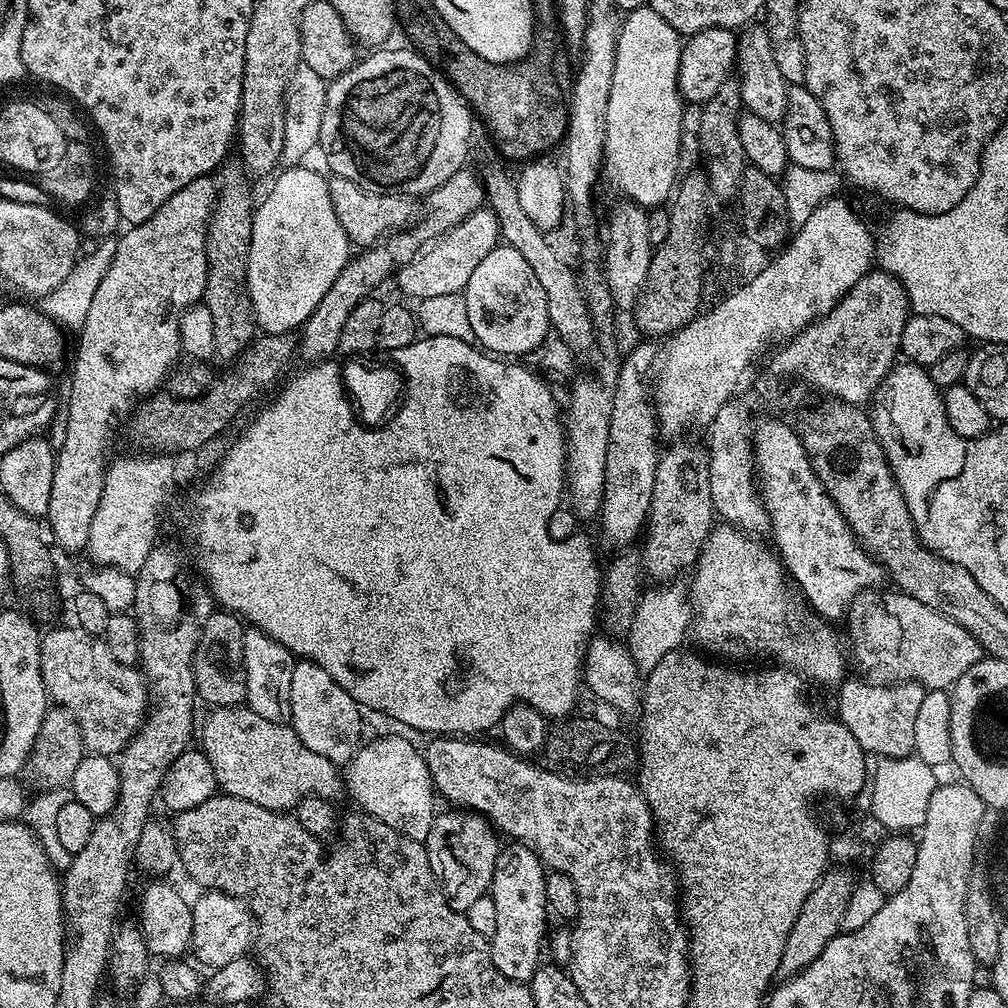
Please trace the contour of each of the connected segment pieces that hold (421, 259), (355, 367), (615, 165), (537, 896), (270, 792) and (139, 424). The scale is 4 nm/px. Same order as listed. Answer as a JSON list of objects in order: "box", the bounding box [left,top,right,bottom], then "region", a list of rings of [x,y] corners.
[{"box":[394,206,501,302],"region":[[[482,206],[477,212],[472,212],[458,226],[454,226],[450,231],[445,232],[443,236],[431,241],[409,264],[401,264],[395,273],[394,281],[408,296],[413,296],[416,302],[426,298],[438,298],[438,294],[463,293],[466,282],[470,282],[470,274],[474,274],[478,262],[490,254],[501,243],[500,223],[493,214],[491,208]]]},{"box":[343,348,408,432],"region":[[[400,348],[393,352],[381,351],[380,356],[376,355],[343,361],[344,390],[361,426],[374,432],[388,432],[388,428],[404,416],[404,408],[408,408],[408,372],[404,372],[404,364],[400,364]]]},{"box":[602,6,686,210],"region":[[[647,6],[627,13],[623,17],[616,33],[614,82],[610,82],[610,98],[606,102],[606,114],[604,115],[604,162],[602,165],[602,176],[603,179],[608,179],[610,187],[617,188],[624,195],[621,197],[627,198],[633,204],[639,204],[645,210],[658,208],[669,203],[670,197],[673,195],[678,183],[678,177],[682,172],[682,167],[680,168],[680,139],[684,136],[684,108],[686,109],[686,101],[680,95],[680,87],[678,86],[678,62],[680,61],[681,47],[681,33],[676,32],[674,26],[670,26],[670,22],[666,22],[666,18],[662,18],[662,14],[658,14]]]},{"box":[490,842,550,982],"region":[[[519,842],[509,845],[509,848],[499,849],[492,875],[490,895],[494,911],[498,914],[498,926],[494,926],[490,947],[494,966],[503,976],[528,982],[541,963],[540,947],[544,944],[544,927],[550,917],[546,898],[546,868],[533,848]]]},{"box":[198,706,342,813],"region":[[[247,706],[235,708],[213,707],[212,712],[204,720],[204,729],[199,729],[198,744],[206,754],[210,766],[214,766],[216,783],[221,793],[234,798],[246,798],[246,802],[254,802],[271,812],[287,813],[296,805],[312,797],[329,802],[342,792],[342,776],[337,765],[331,764],[322,754],[314,754],[298,738],[298,734],[288,724],[270,722],[262,718],[262,714],[254,714]]]},{"box":[131,332,297,454],"region":[[[296,332],[260,334],[245,352],[240,353],[235,363],[217,376],[204,368],[208,366],[192,366],[196,368],[188,368],[185,372],[173,371],[166,387],[151,393],[131,413],[132,440],[140,447],[137,449],[152,454],[195,453],[215,436],[227,433],[228,423],[243,410],[244,403],[258,399],[287,370],[297,352]]]}]

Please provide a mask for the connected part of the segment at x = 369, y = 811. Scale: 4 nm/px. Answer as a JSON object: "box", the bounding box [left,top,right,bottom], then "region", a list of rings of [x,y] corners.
{"box":[346,736,437,841],"region":[[[380,736],[369,744],[368,741],[361,743],[356,749],[355,756],[348,761],[346,771],[348,771],[348,776],[346,772],[346,792],[352,795],[352,800],[356,803],[353,805],[359,811],[366,813],[367,816],[378,818],[378,822],[386,822],[386,826],[406,834],[406,838],[427,841],[434,813],[437,811],[437,797],[434,795],[430,770],[426,766],[423,751],[419,747],[416,749],[404,736]]]}

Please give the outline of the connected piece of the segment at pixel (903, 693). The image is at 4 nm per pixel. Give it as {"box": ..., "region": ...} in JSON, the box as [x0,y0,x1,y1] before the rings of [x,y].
{"box":[835,678,926,760],"region":[[[848,678],[839,685],[840,697],[835,709],[838,719],[850,734],[854,734],[854,738],[858,738],[858,746],[862,746],[869,757],[889,760],[913,755],[914,722],[926,689],[912,680],[872,683],[876,684]]]}

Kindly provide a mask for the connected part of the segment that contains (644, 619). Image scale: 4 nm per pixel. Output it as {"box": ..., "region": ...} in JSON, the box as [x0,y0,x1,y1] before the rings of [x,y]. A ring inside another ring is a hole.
{"box":[626,582,692,674],"region":[[[664,582],[659,586],[643,593],[640,604],[636,607],[634,622],[630,622],[630,630],[626,634],[626,647],[631,654],[637,668],[641,673],[647,674],[666,658],[666,654],[677,651],[680,644],[690,632],[692,622],[692,606],[690,603],[690,592],[680,582]]]}

